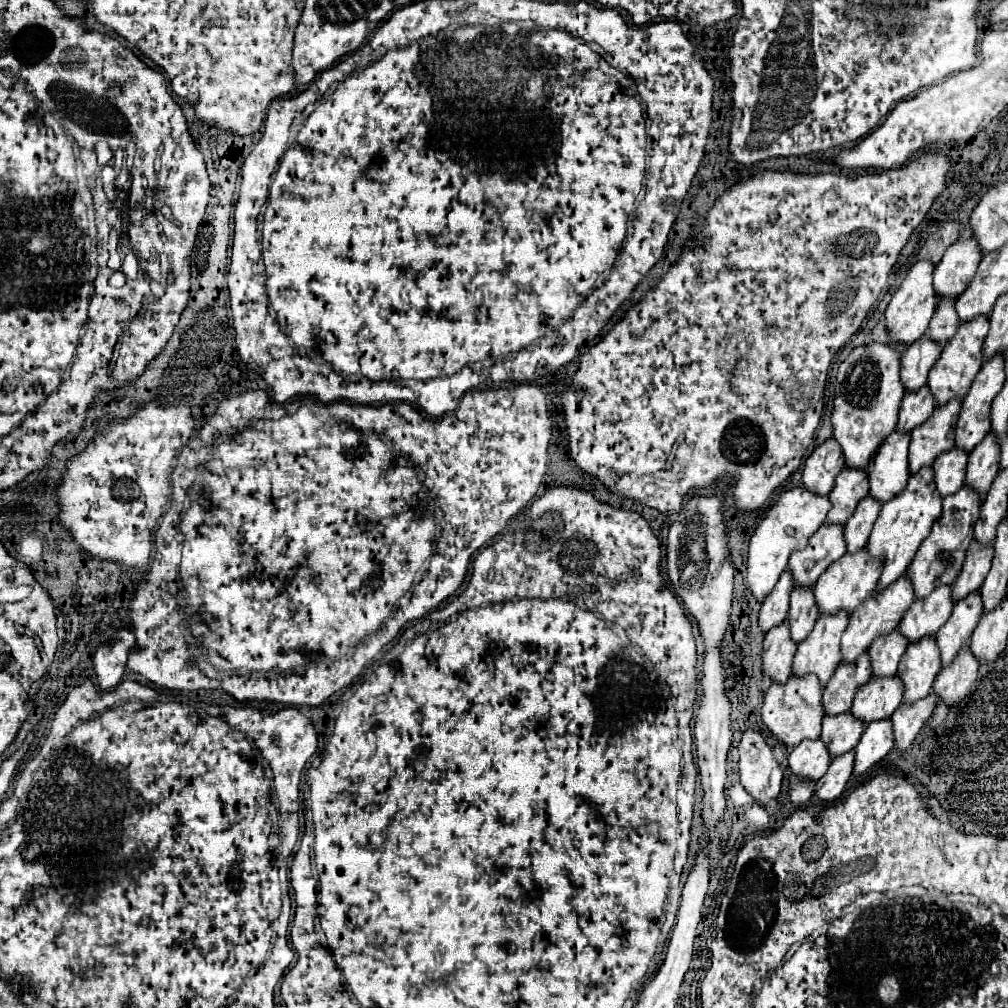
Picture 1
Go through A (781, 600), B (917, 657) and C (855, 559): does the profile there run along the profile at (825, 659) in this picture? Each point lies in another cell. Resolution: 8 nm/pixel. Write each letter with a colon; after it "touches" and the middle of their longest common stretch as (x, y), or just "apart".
A: apart
B: apart
C: touches (835, 612)

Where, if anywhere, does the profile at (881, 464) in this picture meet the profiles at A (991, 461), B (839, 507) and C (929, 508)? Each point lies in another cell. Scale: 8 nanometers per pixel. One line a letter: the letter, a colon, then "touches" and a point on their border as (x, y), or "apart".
A: apart
B: touches (868, 481)
C: touches (898, 491)

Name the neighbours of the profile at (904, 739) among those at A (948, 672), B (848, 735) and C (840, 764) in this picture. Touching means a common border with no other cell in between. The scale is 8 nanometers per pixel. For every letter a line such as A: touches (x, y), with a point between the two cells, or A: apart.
A: touches (937, 695)
B: apart
C: apart

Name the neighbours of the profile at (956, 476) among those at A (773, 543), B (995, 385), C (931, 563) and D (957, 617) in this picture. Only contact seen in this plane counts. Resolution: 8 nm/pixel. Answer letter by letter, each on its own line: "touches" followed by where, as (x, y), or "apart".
A: apart
B: touches (961, 448)
C: touches (955, 492)
D: apart

